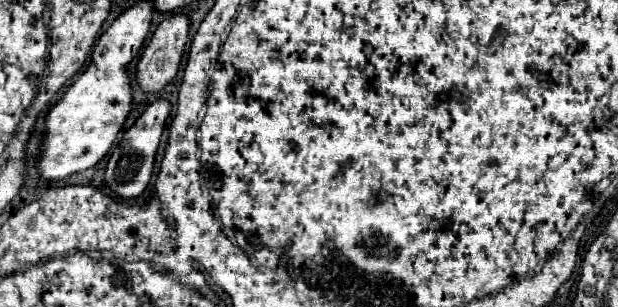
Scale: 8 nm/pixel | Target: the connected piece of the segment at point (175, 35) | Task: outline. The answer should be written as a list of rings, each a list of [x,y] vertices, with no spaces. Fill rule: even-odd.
[[[169,16],[165,18],[157,30],[153,32],[149,44],[145,46],[141,60],[135,66],[135,80],[139,84],[139,88],[145,94],[157,94],[165,88],[165,84],[169,84],[179,70],[181,58],[183,58],[183,48],[187,44],[187,34],[189,34],[189,18],[187,16]]]

